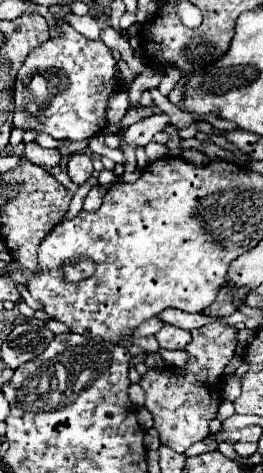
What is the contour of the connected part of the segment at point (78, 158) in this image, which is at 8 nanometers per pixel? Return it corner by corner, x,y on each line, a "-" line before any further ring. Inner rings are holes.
75,152
75,154
69,156
67,170
69,170
69,178
73,180
73,184
81,186
83,182
87,182
87,180
91,178
91,172
93,172
93,160
91,160
89,154

